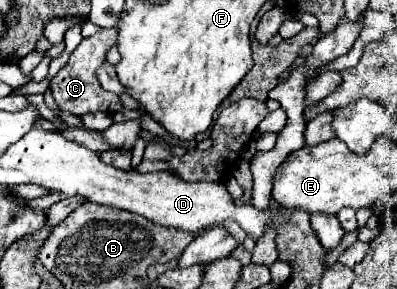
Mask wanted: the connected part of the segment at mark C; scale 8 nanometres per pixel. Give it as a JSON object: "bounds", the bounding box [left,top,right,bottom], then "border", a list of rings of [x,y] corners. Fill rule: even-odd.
{"bounds":[51,28,121,116],"border":[[[103,28],[93,36],[87,36],[81,40],[81,44],[73,50],[69,62],[57,72],[57,76],[51,80],[51,92],[53,98],[57,102],[57,106],[65,112],[71,112],[75,116],[83,116],[87,112],[117,112],[121,110],[121,102],[119,96],[107,92],[101,88],[99,80],[97,80],[97,68],[105,62],[105,54],[111,50],[111,46],[117,44],[117,28]]]}

